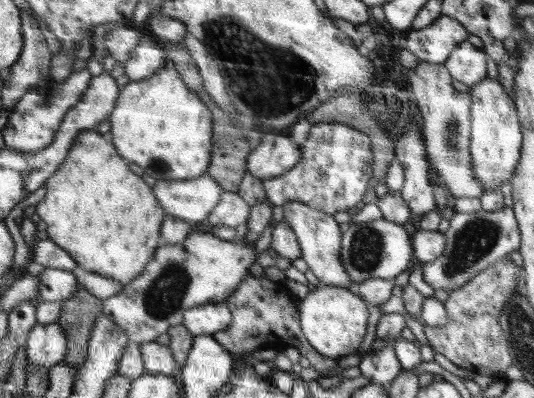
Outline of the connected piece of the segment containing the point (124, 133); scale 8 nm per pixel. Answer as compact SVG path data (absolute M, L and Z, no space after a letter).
M166 58L166 67L158 70L151 78L130 81L120 92L115 109L112 110L108 121L111 124L111 132L108 135L115 144L116 150L124 158L128 158L134 164L144 169L144 173L150 175L156 181L160 180L186 180L204 176L204 172L210 164L210 148L214 140L212 126L210 126L210 110L206 107L194 92L188 92L184 82L172 63Z

